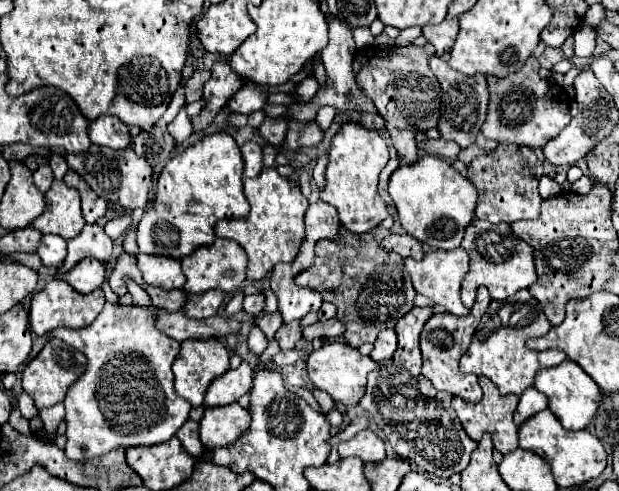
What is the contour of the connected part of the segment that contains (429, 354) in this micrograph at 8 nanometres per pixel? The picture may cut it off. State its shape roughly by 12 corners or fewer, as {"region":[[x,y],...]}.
{"region":[[477,288],[467,316],[433,314],[421,332],[421,374],[437,390],[481,400],[477,376],[459,372],[491,302]]}

